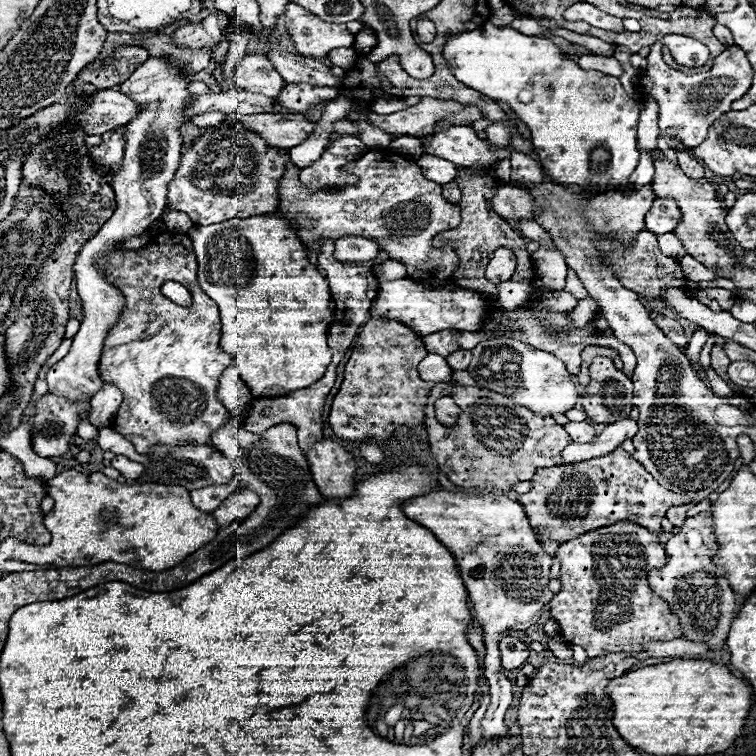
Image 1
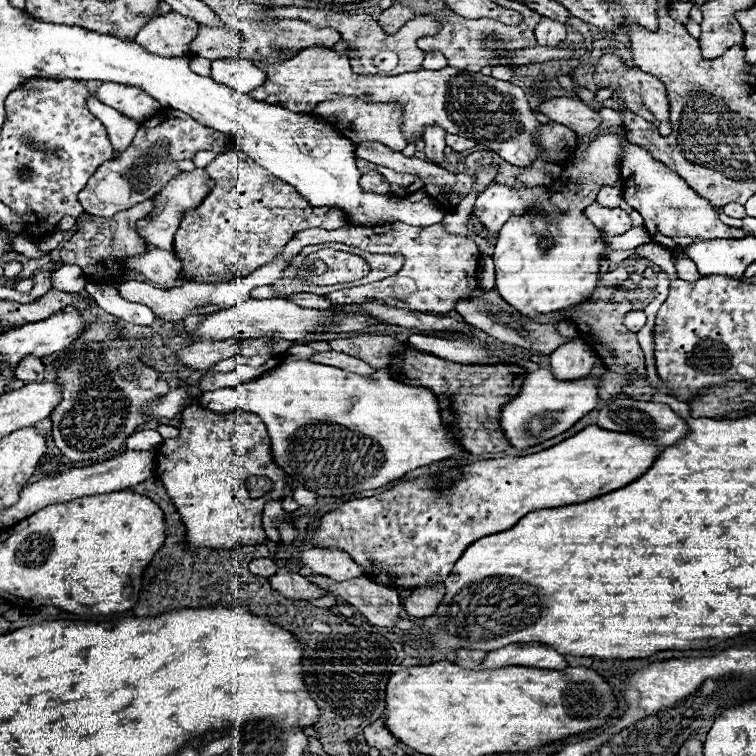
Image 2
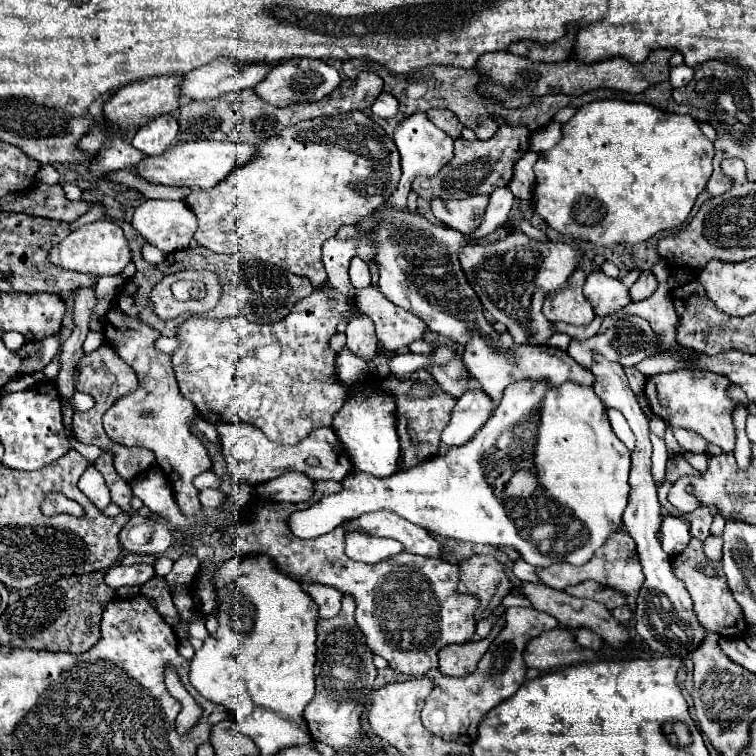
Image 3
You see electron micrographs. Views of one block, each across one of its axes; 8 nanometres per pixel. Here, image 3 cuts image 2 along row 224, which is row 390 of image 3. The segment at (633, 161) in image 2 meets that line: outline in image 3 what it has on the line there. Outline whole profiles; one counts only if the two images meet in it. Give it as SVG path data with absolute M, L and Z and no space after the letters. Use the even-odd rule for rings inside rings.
M674 370L668 374L652 376L646 382L644 392L652 412L664 418L666 424L692 430L708 442L718 444L722 452L734 452L736 428L732 422L732 412L740 402L726 396L730 384L732 382L728 382L728 378L708 370Z

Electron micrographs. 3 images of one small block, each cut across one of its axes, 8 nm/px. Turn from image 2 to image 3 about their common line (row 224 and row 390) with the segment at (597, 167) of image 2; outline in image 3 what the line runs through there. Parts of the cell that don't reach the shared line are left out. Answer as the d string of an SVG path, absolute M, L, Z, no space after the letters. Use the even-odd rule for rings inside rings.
M520 380L504 388L504 398L490 420L464 446L450 448L446 456L434 456L422 466L406 472L400 470L390 478L374 478L366 472L352 470L348 478L342 480L340 492L324 496L310 508L288 516L288 528L296 538L310 540L332 532L346 520L386 508L412 524L422 526L432 536L490 546L510 544L520 552L522 560L534 568L546 568L560 562L580 566L586 564L596 548L600 548L622 524L622 512L630 492L628 472L630 450L612 432L606 406L596 398L592 386L588 388L576 382L548 386L548 382Z

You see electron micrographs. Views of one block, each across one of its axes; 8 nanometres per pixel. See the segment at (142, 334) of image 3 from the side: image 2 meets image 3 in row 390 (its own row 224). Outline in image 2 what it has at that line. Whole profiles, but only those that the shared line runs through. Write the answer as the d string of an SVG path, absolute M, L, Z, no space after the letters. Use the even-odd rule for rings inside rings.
M196 168L194 172L182 172L180 176L176 176L168 186L164 186L156 196L154 196L154 210L152 214L148 214L148 218L143 218L138 221L136 225L136 232L146 240L148 246L154 246L154 248L162 248L162 250L168 250L172 252L174 250L174 234L184 218L186 212L194 210L194 206L200 206L200 202L206 198L208 190L206 190L206 180L208 180L208 174L200 168Z

